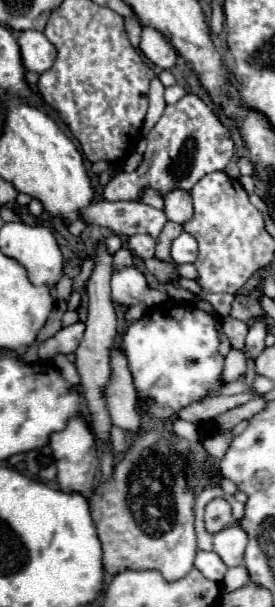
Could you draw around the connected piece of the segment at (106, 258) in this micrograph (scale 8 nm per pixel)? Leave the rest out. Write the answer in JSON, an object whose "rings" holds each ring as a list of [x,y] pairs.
{"rings":[[[99,244],[97,254],[95,254],[95,270],[91,274],[91,280],[85,288],[85,292],[89,294],[89,316],[87,316],[87,330],[85,330],[85,338],[79,344],[77,352],[75,352],[75,366],[77,372],[81,376],[81,386],[87,398],[87,408],[91,412],[93,418],[93,432],[99,440],[107,440],[109,438],[109,430],[111,430],[111,418],[105,406],[105,398],[103,398],[103,386],[107,384],[109,376],[111,376],[111,366],[109,366],[109,350],[113,348],[113,336],[115,336],[115,328],[117,328],[117,316],[113,310],[113,300],[111,300],[111,260],[113,256],[107,252],[105,244]]]}

